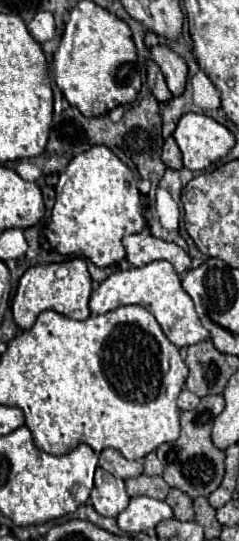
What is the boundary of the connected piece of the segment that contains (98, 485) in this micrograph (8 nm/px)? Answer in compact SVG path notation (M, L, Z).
M96 468L90 500L98 514L112 516L112 518L116 518L130 502L128 494L124 490L124 480L112 476L110 472L106 472L102 468Z

